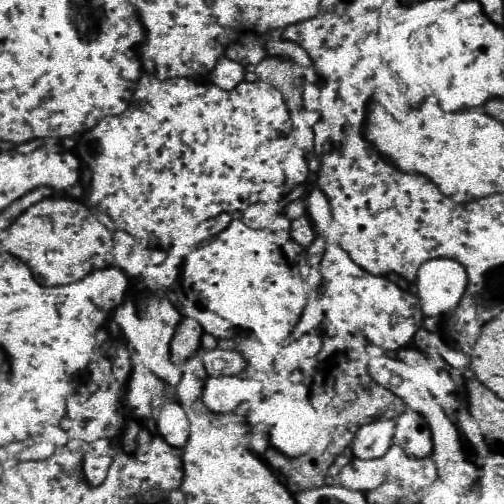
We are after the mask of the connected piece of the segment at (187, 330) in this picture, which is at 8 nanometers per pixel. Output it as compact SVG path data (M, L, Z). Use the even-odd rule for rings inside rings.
M183 316L175 328L175 336L171 342L171 354L175 362L183 362L189 354L197 352L201 346L203 326L189 316Z

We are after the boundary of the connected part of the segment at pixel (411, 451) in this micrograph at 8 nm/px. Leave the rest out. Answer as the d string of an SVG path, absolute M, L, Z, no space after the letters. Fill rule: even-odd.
M405 410L397 416L395 442L401 444L409 456L423 458L431 454L431 432L419 412Z

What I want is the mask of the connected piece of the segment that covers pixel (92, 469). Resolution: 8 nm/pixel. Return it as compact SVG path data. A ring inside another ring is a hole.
M85 452L81 460L81 472L85 482L91 486L99 486L107 476L109 460L111 460L109 456L91 456L89 452Z

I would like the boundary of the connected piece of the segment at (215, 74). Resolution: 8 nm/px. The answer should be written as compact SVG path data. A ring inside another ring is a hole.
M221 56L217 60L217 66L211 72L211 82L217 84L223 90L231 90L235 88L239 82L243 82L246 70L235 60Z

